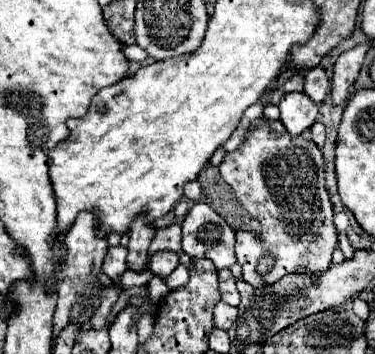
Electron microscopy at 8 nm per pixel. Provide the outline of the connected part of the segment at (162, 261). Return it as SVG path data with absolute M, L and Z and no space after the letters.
M157 251L157 253L153 253L151 259L149 259L149 269L151 269L157 277L167 277L177 265L179 265L179 255L177 255L177 253Z

